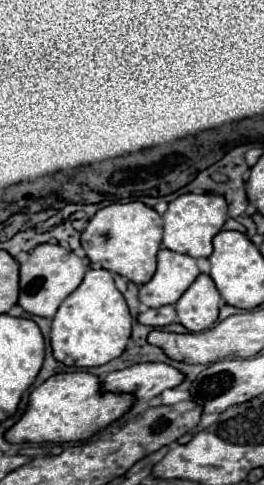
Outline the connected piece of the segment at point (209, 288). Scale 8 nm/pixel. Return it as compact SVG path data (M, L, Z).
M200 273L176 303L178 323L194 333L206 331L216 323L220 305L222 297L214 281L210 279L210 275Z

